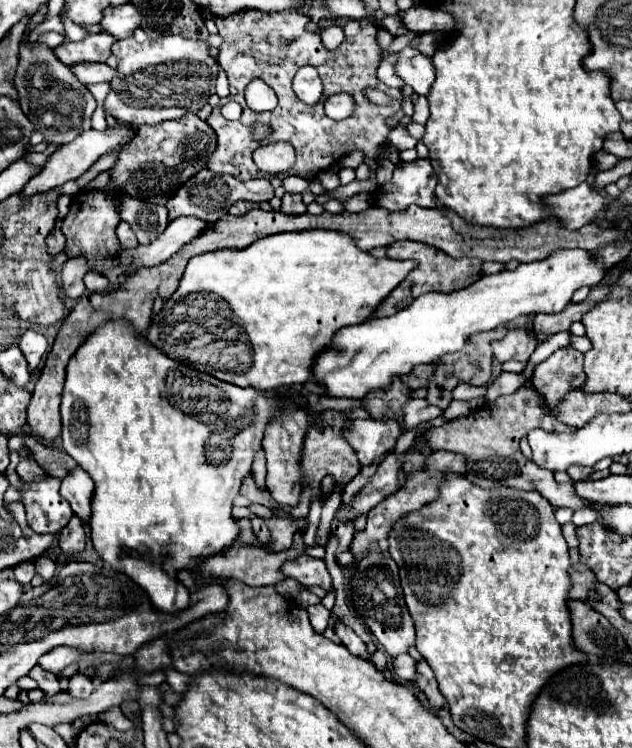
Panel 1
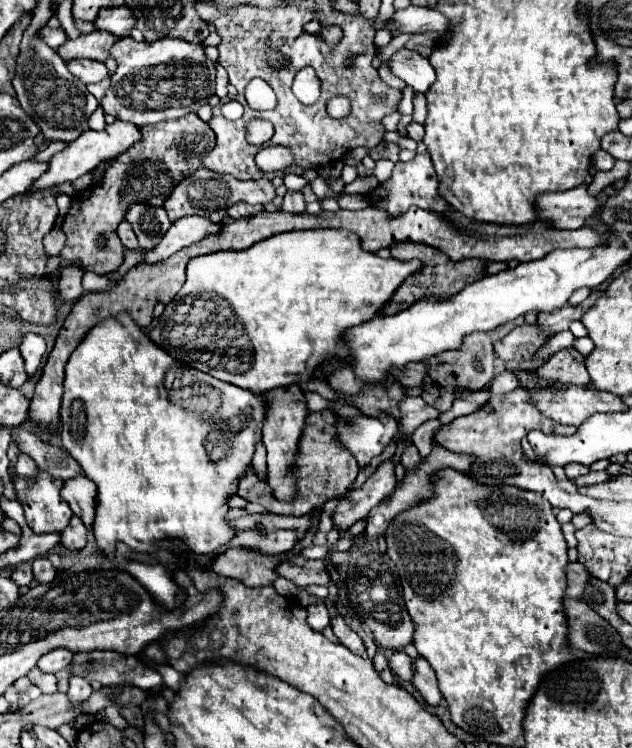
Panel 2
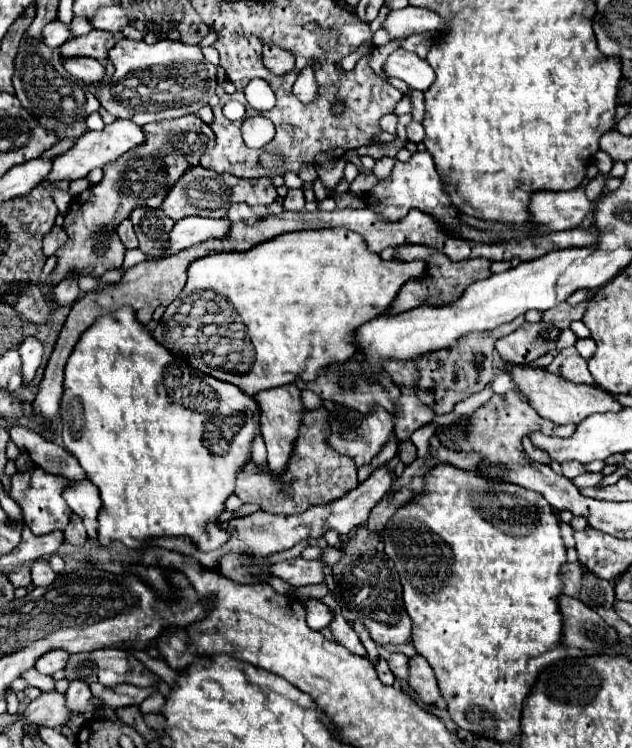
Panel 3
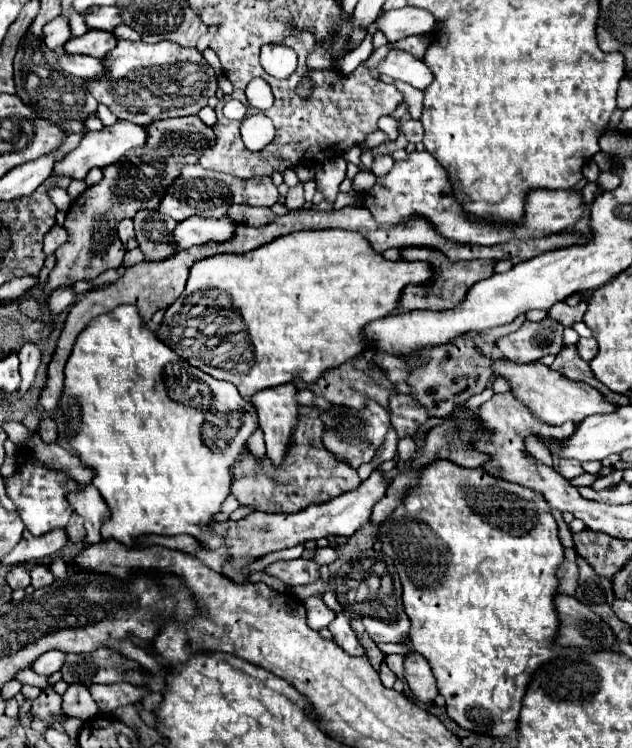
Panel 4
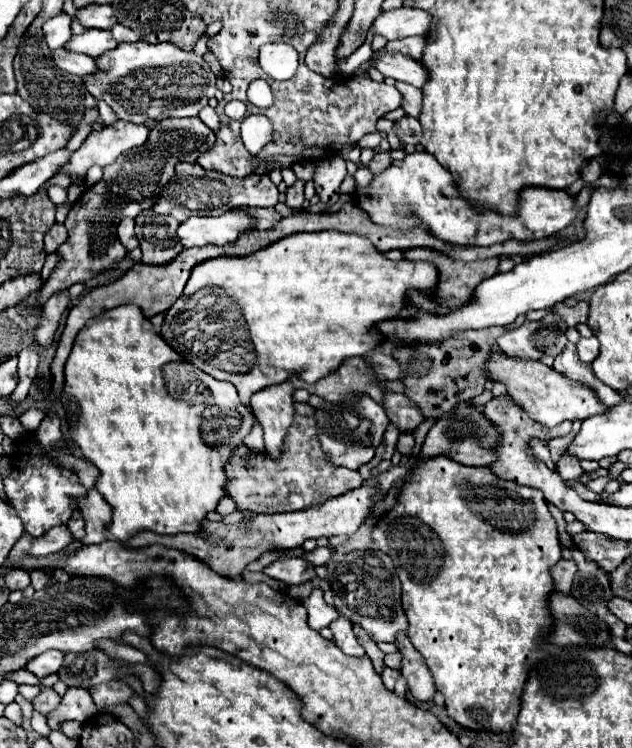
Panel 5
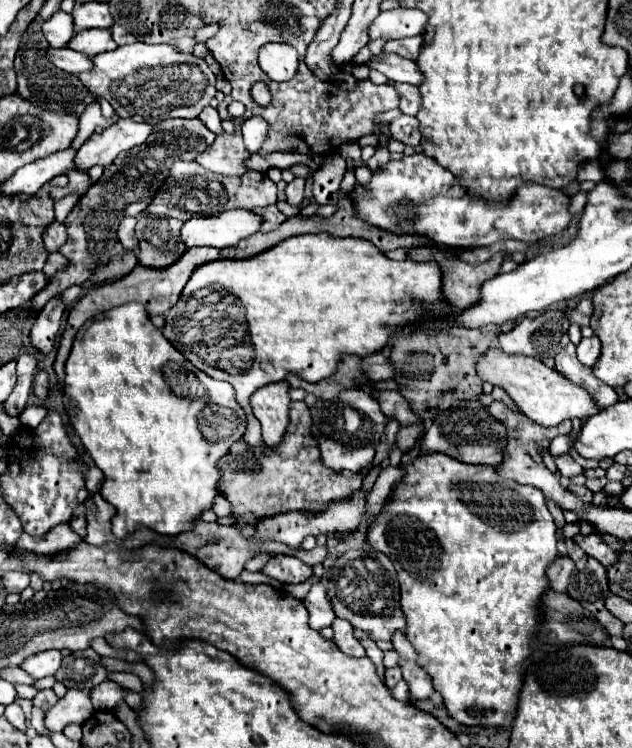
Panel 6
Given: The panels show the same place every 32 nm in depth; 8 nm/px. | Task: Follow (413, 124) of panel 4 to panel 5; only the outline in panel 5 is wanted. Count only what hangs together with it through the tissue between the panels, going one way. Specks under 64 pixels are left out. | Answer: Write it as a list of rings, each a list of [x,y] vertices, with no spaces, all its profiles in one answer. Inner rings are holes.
[[[404,116],[396,122],[396,134],[402,138],[406,144],[420,144],[422,140],[422,126],[416,118]]]

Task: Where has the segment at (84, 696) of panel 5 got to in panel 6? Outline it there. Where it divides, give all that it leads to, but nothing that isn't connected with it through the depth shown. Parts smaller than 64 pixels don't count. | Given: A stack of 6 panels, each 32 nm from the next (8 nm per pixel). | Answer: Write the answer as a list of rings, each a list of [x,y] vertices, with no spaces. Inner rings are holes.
[[[70,688],[66,692],[66,696],[60,698],[58,704],[46,712],[44,722],[50,732],[60,732],[70,722],[84,724],[94,712],[96,712],[96,708],[92,706],[88,692],[78,690],[78,688]]]

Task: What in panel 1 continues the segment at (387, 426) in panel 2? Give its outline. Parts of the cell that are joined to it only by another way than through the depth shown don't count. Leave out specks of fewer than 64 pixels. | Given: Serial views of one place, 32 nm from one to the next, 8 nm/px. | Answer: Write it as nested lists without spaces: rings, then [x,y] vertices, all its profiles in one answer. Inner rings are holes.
[[[352,420],[346,428],[346,438],[356,448],[362,466],[370,466],[374,458],[396,450],[402,428],[396,420]]]

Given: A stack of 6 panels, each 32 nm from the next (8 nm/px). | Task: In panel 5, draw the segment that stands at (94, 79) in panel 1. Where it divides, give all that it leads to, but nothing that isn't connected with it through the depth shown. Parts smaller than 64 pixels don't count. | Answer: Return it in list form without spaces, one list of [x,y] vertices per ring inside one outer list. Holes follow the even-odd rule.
[[[64,48],[54,50],[54,60],[56,60],[58,68],[62,68],[64,72],[74,74],[74,76],[90,76],[90,74],[98,72],[98,64],[94,58],[76,54],[76,52],[68,52]]]

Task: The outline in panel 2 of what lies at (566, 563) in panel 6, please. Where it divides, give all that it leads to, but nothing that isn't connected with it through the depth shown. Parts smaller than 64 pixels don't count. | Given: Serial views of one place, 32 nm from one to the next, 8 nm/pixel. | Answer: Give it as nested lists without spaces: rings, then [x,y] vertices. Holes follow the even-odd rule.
[[[582,562],[568,564],[566,572],[568,572],[566,596],[568,596],[568,598],[582,598],[582,596],[584,596],[584,588],[586,588],[586,584],[590,582],[590,572],[586,570],[586,566],[584,566]]]

